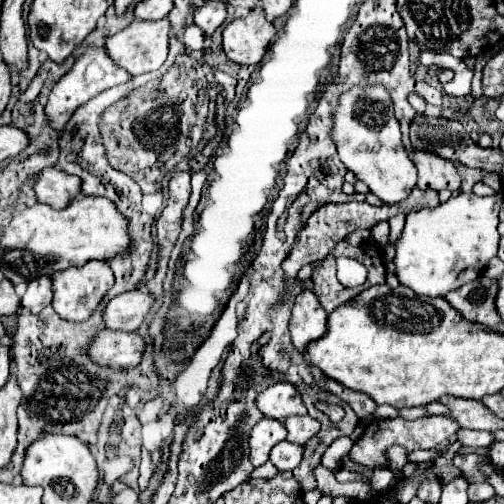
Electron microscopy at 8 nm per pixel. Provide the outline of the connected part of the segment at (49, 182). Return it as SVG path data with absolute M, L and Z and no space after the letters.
M56 167L44 169L34 183L34 191L40 203L46 203L54 209L66 209L80 195L82 191L80 187L82 187L80 177L60 171Z

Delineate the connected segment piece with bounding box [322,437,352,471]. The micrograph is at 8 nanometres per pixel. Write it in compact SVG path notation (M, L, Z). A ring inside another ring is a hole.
M338 437L338 439L326 449L326 453L324 453L324 457L322 457L322 465L328 467L330 471L336 471L338 461L340 461L342 457L346 457L346 455L350 453L350 449L352 449L350 437Z

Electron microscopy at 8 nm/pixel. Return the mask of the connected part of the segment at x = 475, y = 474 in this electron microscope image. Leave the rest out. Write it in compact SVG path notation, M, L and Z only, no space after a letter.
M454 455L454 465L462 471L462 477L468 481L468 483L480 483L484 481L486 477L478 471L478 463L482 461L484 457L482 455Z

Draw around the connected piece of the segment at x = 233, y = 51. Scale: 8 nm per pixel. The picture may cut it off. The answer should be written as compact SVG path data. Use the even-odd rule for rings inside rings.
M256 7L248 17L234 19L226 25L222 39L228 59L238 65L258 65L268 51L272 37L276 35L274 25L266 19L264 9Z

